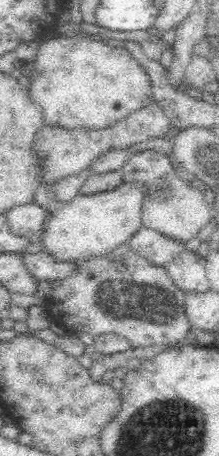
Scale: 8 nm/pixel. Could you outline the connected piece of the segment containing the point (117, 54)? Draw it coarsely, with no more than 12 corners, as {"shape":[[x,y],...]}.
{"shape":[[49,35],[30,101],[96,132],[155,101],[126,48]]}

